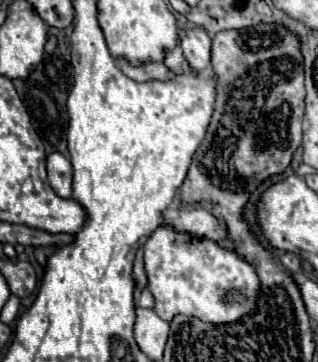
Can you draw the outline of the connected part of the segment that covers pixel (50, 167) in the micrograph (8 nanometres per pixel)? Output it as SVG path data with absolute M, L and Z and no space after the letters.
M51 153L47 157L47 177L49 177L49 185L53 187L53 191L59 197L63 197L63 199L71 197L73 169L71 169L71 163L69 163L69 159L65 155Z

